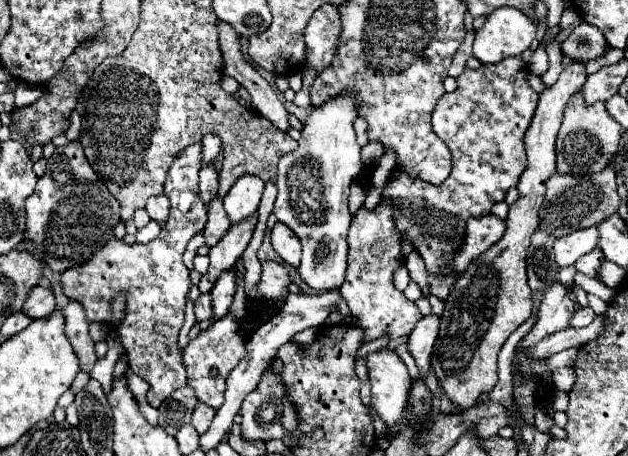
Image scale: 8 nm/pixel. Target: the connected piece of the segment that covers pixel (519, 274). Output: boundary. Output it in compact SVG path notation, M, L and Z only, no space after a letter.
M573 60L563 68L553 86L545 86L545 90L539 92L535 116L523 138L527 150L527 168L517 184L519 198L509 208L509 216L505 220L507 230L499 242L495 242L487 252L477 256L467 266L445 300L447 310L441 314L441 330L433 346L431 368L447 396L463 410L473 406L481 392L487 392L497 384L497 354L511 332L533 312L531 288L527 286L525 272L527 248L531 234L539 224L539 206L545 198L545 182L555 174L555 138L561 128L563 110L569 98L583 88L587 76L585 62Z

